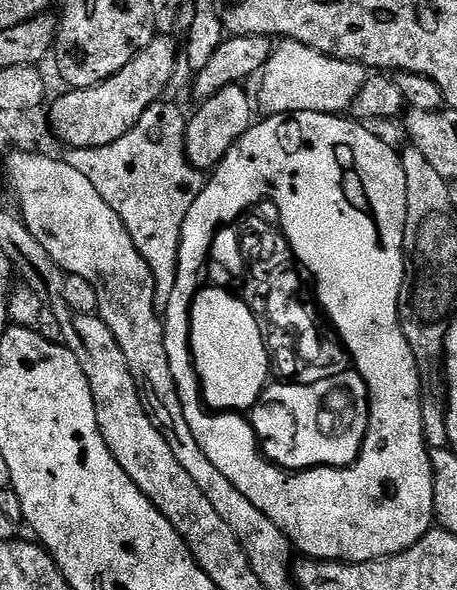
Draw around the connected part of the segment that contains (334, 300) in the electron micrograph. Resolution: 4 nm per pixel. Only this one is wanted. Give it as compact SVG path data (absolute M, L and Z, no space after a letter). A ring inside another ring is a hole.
M293 112L286 116L273 116L271 114L263 117L265 120L253 123L252 127L246 130L246 134L242 134L238 138L238 142L234 142L234 146L230 146L230 150L226 154L226 158L222 158L222 162L218 167L212 169L210 175L207 177L202 194L198 194L198 198L194 198L194 206L190 206L189 212L186 213L186 222L182 222L182 238L178 242L178 270L176 271L176 281L174 282L174 291L170 293L170 298L167 304L162 308L162 319L164 322L164 341L166 342L166 358L170 361L170 374L174 374L174 382L178 386L178 398L182 398L182 406L186 414L186 422L190 422L190 430L194 430L194 438L198 438L198 446L202 446L202 451L206 453L206 458L210 458L210 462L214 462L214 466L218 466L218 470L222 474L226 474L226 478L230 478L230 482L234 482L234 486L238 486L238 490L242 490L242 494L246 494L246 498L250 498L250 502L254 502L254 506L258 506L258 510L262 510L262 514L266 514L266 518L270 518L270 522L274 522L274 526L278 526L284 533L287 534L288 539L291 540L293 549L297 553L303 554L305 557L313 560L343 560L345 564L357 564L358 562L366 562L367 560L380 560L384 556L396 556L399 552L404 552L410 546L415 544L423 538L426 533L433 527L434 524L434 494L436 493L436 477L432 471L432 463L428 457L430 451L427 442L424 440L422 434L422 406L420 405L420 375L418 374L418 362L414 362L414 350L410 350L410 342L406 342L406 334L400 325L400 291L402 290L402 282L404 281L404 231L406 230L406 170L402 170L402 162L400 161L400 152L397 149L392 149L386 141L380 136L375 136L371 132L371 127L365 126L363 123L357 122L352 118L345 118L340 114L333 114L331 112ZM266 192L273 192L277 199L280 199L280 208L284 208L284 220L288 220L288 229L291 230L290 235L294 238L294 245L296 251L302 254L303 260L308 260L310 267L317 271L317 277L320 280L320 297L318 301L325 305L329 311L333 312L335 317L335 325L339 329L345 331L344 340L347 341L349 347L348 355L355 371L360 373L361 378L364 380L364 385L368 388L368 433L364 436L364 444L360 448L360 457L347 468L309 468L307 470L296 470L289 474L285 469L275 465L271 460L267 459L256 439L256 431L253 430L251 423L243 415L233 414L231 412L221 412L217 414L215 411L209 410L202 395L200 387L200 378L196 374L196 364L192 361L192 351L190 350L190 341L188 341L188 296L192 296L192 292L196 292L196 280L200 276L200 264L204 264L204 255L208 253L208 247L213 241L213 235L217 233L218 224L223 220L231 220L234 215L234 210L238 206L242 206L244 202L251 199L257 199L259 195Z

